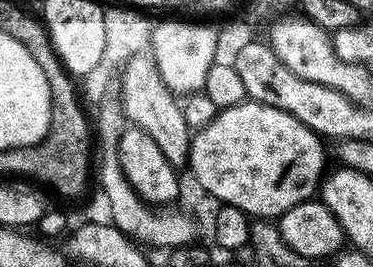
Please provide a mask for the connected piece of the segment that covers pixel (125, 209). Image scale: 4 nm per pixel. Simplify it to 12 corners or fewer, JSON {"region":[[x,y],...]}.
{"region":[[102,112],[102,192],[109,223],[142,246],[193,245],[188,213],[157,211],[118,161],[123,113]]}

